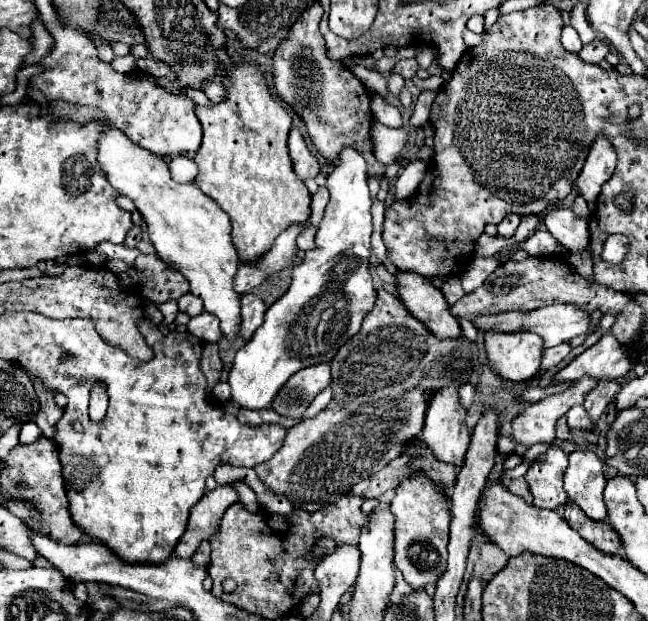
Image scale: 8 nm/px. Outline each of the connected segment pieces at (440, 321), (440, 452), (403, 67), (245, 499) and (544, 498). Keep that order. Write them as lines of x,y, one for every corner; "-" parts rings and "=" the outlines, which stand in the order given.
397,271
395,287
399,299
405,303
409,313
423,321
431,333
439,339
453,339
461,335
457,319
449,313
449,303
427,277
413,271
=
447,387
443,391
437,391
429,397
427,401
427,417
425,417
425,427
423,427
423,441
425,445
433,451
433,455
439,459
439,461
445,461
445,463
453,463
457,467
463,465
463,459
465,459
465,453
467,453
467,447
469,447
469,441
471,441
471,433
469,429
465,427
465,409
461,407
459,403
459,397
457,397
457,387
=
401,59
397,65
395,65
395,73
399,73
399,75
403,75
405,79
411,79
415,73
417,73
417,69
419,69
419,65
417,65
417,61
415,59
=
231,483
233,487
235,487
235,491
237,491
237,495
239,495
239,501
249,509
249,511
257,511
259,509
259,503
257,503
257,497
255,497
255,493
253,493
253,489
251,487
247,487
245,483
=
551,445
543,455
543,463
535,463
525,481
533,493
533,505
539,509
557,509
567,503
567,493
563,489
563,475
567,469
567,455
563,449

